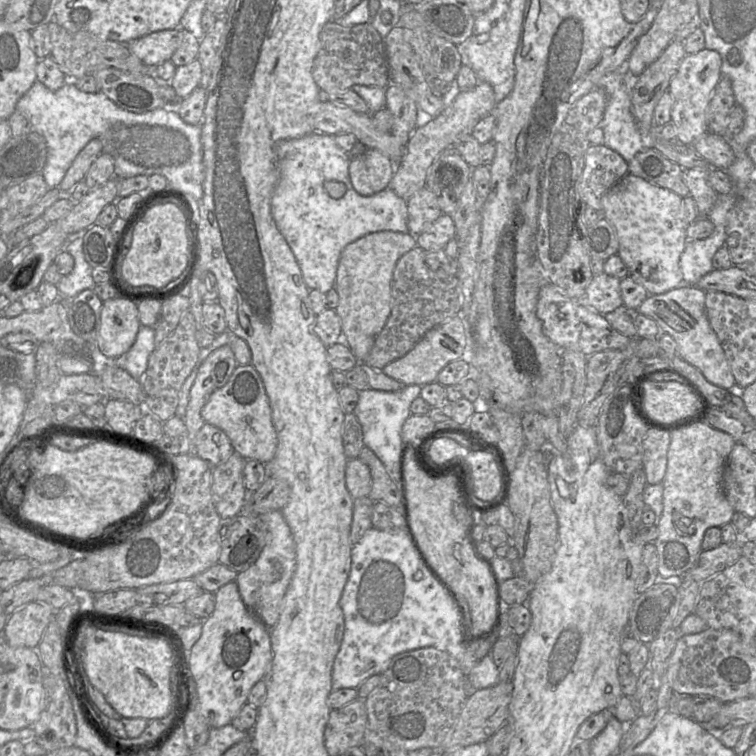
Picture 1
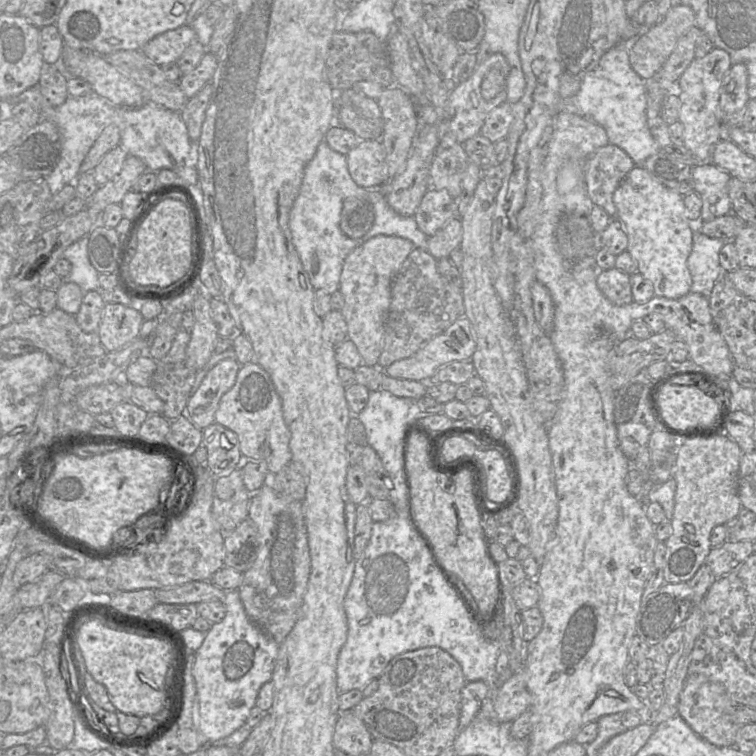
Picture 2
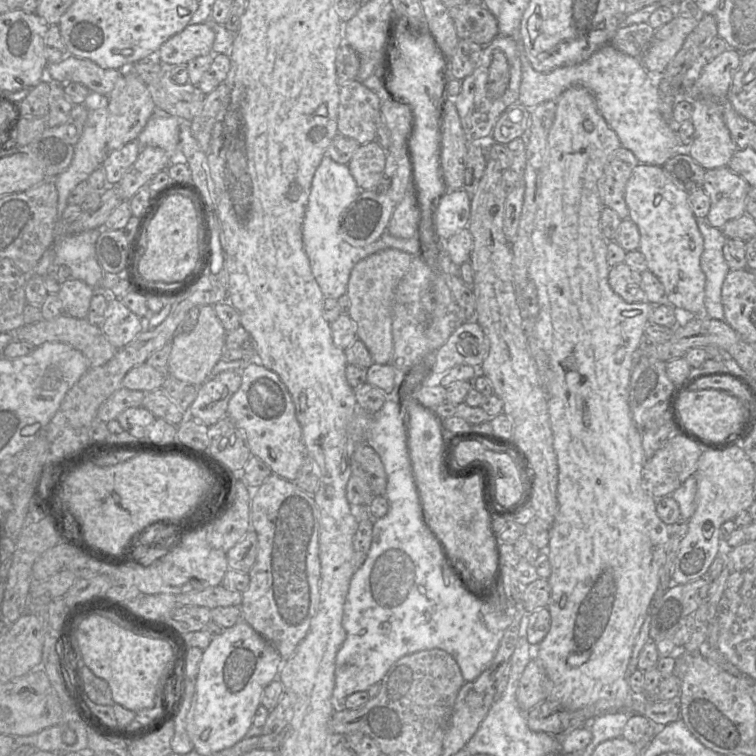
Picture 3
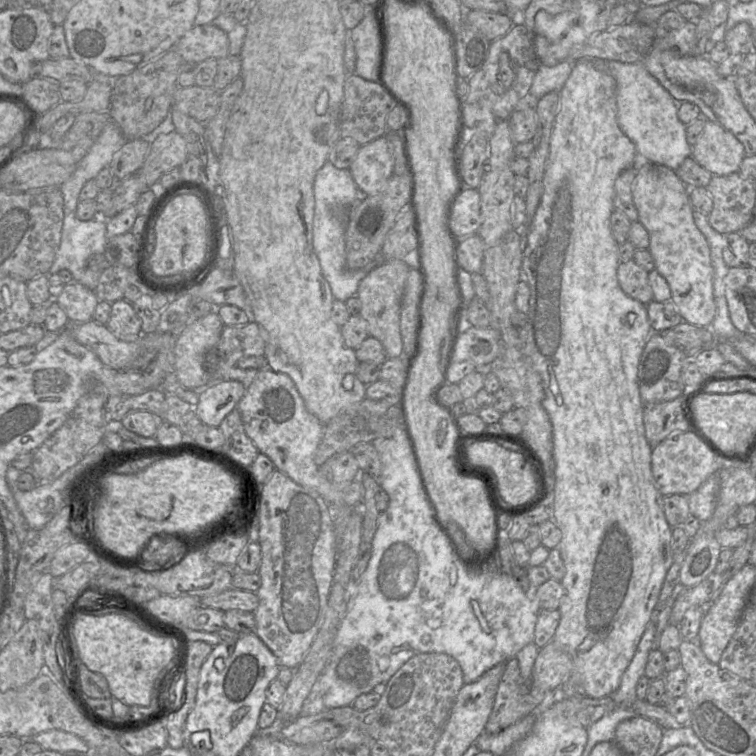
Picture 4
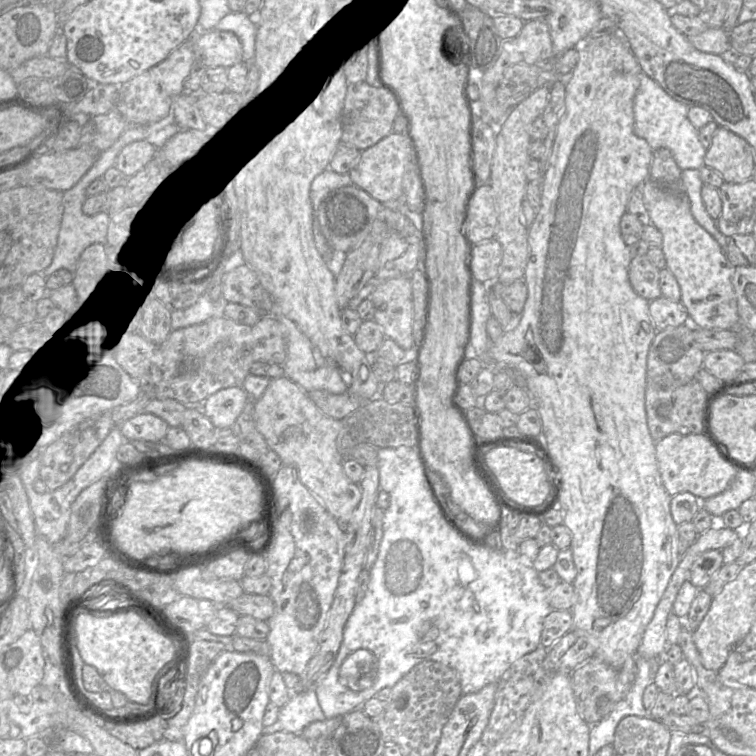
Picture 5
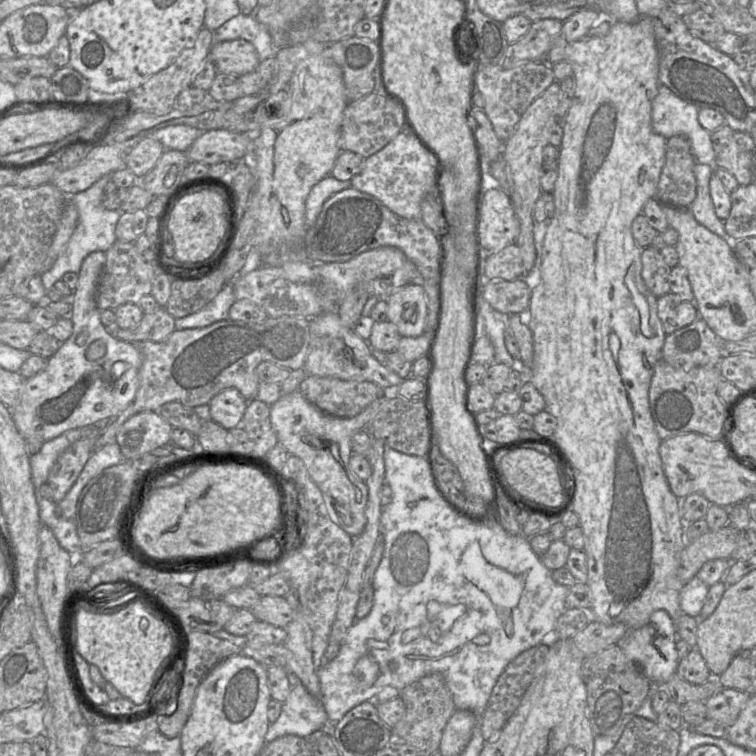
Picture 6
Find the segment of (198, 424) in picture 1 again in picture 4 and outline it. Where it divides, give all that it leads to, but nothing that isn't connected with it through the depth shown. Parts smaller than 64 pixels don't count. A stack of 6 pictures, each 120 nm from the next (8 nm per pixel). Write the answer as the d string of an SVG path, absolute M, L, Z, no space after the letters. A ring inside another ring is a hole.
M236 380L213 382L199 390L195 411L200 421L218 427L244 396L246 387Z

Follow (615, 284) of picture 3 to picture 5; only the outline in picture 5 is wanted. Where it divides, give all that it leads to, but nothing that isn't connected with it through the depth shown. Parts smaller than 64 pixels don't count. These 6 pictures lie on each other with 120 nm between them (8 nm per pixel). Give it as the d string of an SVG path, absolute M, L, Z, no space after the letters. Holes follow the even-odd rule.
M646 255L633 257L628 268L628 278L633 290L648 301L662 296L659 271Z

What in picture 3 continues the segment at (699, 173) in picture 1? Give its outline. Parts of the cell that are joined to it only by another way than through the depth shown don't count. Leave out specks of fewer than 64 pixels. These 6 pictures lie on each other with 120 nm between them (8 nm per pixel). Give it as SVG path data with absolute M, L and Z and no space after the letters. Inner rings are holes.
M727 167L705 171L702 189L710 198L707 222L720 229L727 221L746 214L746 196L750 186Z

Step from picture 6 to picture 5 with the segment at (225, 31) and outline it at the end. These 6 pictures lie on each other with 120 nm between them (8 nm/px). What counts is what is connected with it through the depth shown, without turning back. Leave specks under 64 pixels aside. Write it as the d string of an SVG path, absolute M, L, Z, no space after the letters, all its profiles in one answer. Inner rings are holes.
M244 11L230 12L219 21L215 29L233 32L242 43L243 61L253 62L255 57L257 26L250 20L249 15Z

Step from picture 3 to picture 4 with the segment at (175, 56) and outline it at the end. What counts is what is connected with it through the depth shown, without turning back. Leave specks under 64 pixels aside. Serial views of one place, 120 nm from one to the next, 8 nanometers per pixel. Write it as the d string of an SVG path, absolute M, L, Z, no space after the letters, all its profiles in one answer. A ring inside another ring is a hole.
M213 24L193 26L172 49L175 49L181 55L184 62L200 63L209 58L221 59L227 57L229 55L229 39L225 31Z

